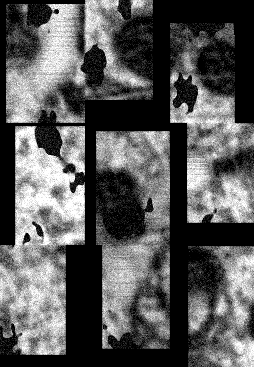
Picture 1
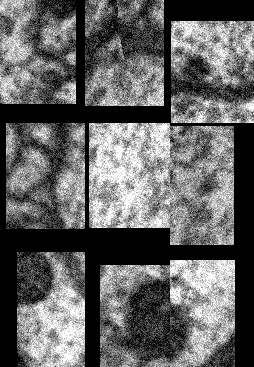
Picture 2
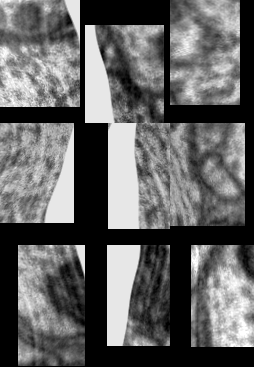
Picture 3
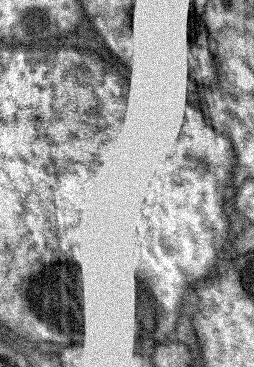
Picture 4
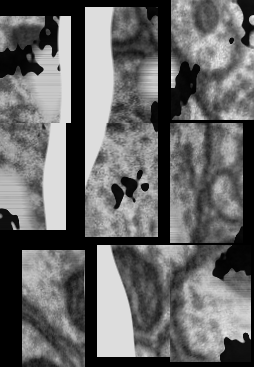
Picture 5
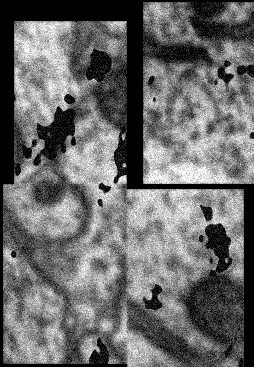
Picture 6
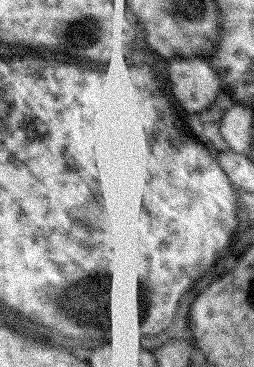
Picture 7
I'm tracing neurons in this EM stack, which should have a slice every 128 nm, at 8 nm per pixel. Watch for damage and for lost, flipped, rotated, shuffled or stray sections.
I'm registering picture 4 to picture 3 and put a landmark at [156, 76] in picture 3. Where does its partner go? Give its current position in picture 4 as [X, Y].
[127, 52]

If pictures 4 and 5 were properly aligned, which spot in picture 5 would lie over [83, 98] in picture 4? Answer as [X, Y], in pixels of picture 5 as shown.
[131, 109]

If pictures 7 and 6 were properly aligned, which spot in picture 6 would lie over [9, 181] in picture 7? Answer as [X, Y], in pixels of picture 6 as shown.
[165, 179]

